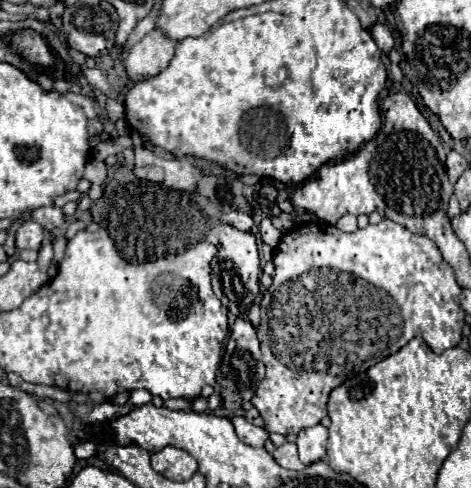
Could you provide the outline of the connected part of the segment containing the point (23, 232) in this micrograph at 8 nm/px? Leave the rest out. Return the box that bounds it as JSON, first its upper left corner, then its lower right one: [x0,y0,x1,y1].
[16,221,44,249]

